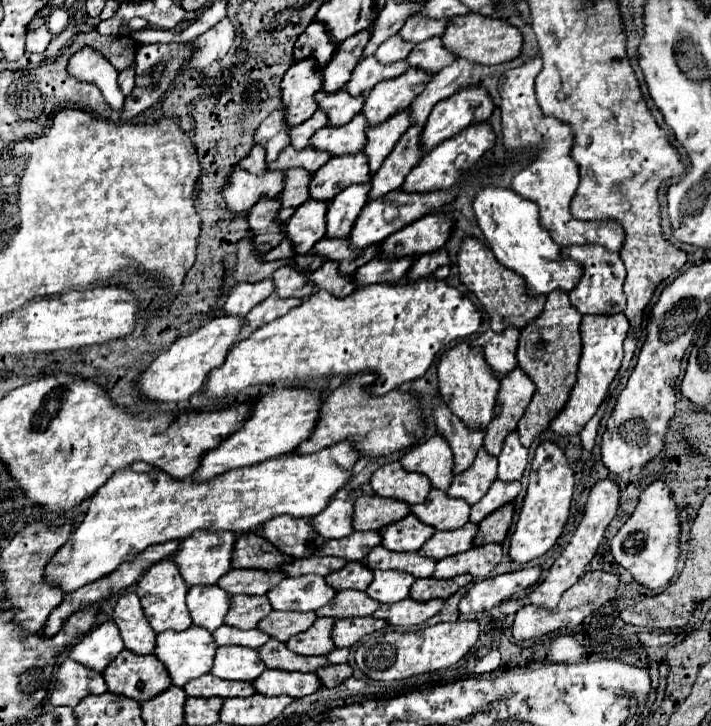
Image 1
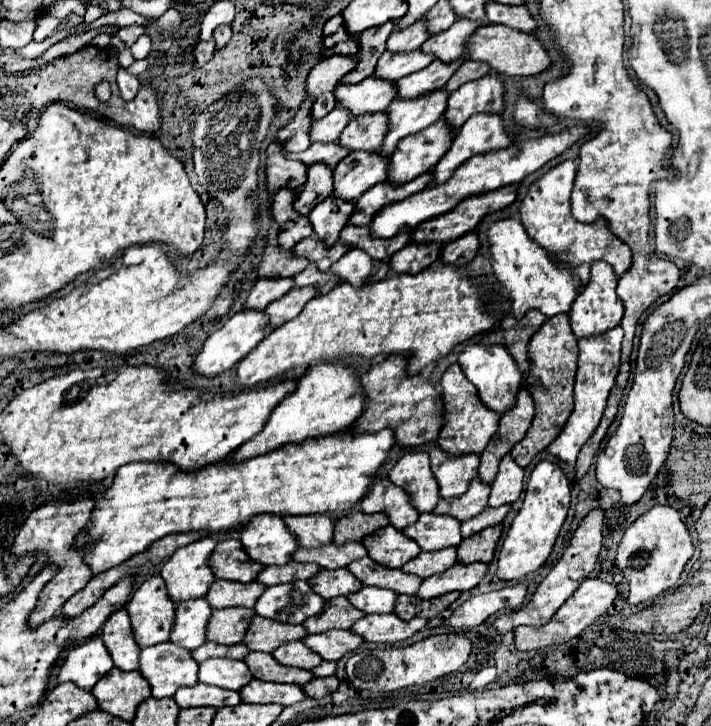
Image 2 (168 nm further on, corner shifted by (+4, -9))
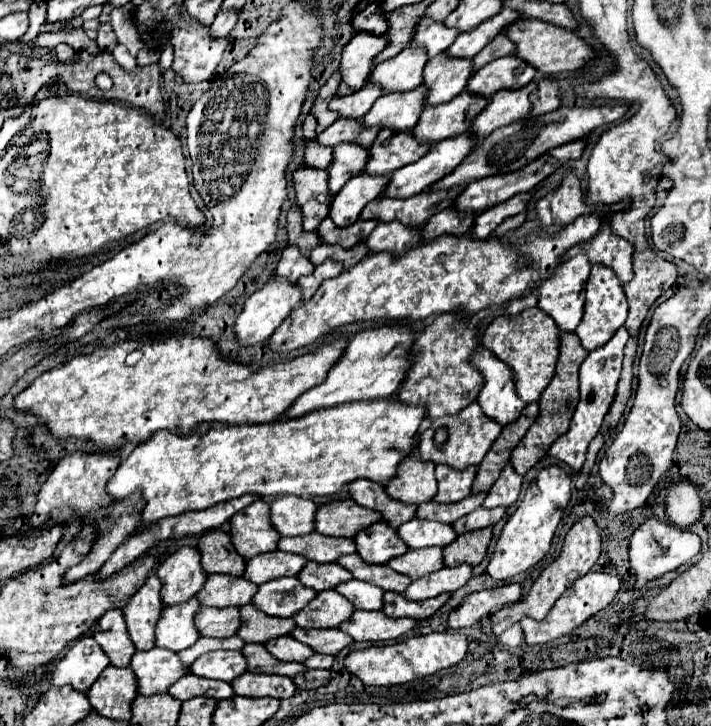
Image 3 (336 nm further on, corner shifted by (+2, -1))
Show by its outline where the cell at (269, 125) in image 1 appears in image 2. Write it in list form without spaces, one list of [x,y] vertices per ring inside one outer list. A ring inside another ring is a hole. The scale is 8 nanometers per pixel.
[[[307,97],[301,109],[297,111],[295,119],[285,129],[279,131],[277,141],[285,145],[285,151],[301,151],[311,145],[309,141],[309,129],[313,123],[313,117],[309,117],[311,107],[313,107],[313,97]]]

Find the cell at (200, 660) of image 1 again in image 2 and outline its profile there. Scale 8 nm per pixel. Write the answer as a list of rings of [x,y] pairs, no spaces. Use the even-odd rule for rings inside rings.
[[[171,641],[153,645],[139,655],[139,673],[149,681],[151,697],[173,697],[179,687],[197,685],[197,663],[191,653]]]

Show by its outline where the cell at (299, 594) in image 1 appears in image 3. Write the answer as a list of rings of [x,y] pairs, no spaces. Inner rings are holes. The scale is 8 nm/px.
[[[281,577],[259,585],[259,591],[251,603],[267,615],[293,617],[315,595],[317,591],[305,587],[297,577]]]

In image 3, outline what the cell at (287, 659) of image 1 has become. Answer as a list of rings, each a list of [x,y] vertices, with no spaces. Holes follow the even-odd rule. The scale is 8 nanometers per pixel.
[[[247,643],[241,651],[247,659],[247,669],[251,673],[271,673],[271,675],[285,675],[285,677],[297,677],[307,671],[303,663],[285,663],[275,657],[265,649],[265,645],[259,643]]]

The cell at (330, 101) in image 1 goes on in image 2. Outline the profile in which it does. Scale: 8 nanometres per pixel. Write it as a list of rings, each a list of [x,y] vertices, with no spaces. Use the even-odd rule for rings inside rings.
[[[371,75],[357,85],[339,85],[335,97],[341,107],[347,107],[357,117],[363,113],[385,111],[397,97],[397,85],[393,81],[377,81],[377,77]]]

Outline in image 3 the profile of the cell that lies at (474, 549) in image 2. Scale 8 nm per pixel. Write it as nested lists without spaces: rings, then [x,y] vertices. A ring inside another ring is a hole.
[[[491,527],[471,531],[467,535],[459,535],[447,549],[443,549],[443,559],[447,567],[455,567],[459,563],[469,563],[469,565],[479,565],[483,557],[487,555],[487,547],[491,543]]]

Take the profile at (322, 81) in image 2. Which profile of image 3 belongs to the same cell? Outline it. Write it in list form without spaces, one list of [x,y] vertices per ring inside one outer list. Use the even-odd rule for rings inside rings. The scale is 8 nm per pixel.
[[[357,33],[343,49],[341,63],[339,63],[339,75],[341,83],[337,89],[337,97],[351,95],[359,91],[365,85],[367,73],[373,69],[371,61],[377,53],[383,51],[383,37],[375,37],[371,33]]]

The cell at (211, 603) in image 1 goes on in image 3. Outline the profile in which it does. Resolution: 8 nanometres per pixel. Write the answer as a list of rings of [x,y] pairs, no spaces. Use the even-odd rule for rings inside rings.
[[[191,597],[189,601],[165,607],[155,631],[155,645],[181,651],[193,645],[199,639],[199,631],[195,627],[195,613],[201,607],[197,597]]]

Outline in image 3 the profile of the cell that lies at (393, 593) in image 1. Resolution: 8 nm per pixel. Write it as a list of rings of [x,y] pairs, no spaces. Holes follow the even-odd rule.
[[[351,579],[347,583],[341,583],[335,587],[343,597],[347,597],[357,609],[365,609],[365,611],[379,611],[383,609],[383,589],[379,589],[377,585],[359,581],[359,579]]]

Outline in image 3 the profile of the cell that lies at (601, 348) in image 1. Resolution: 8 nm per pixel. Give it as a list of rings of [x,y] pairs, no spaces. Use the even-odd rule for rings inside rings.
[[[619,327],[617,333],[601,347],[593,349],[587,353],[585,361],[581,363],[581,369],[579,369],[579,383],[581,383],[581,399],[579,399],[579,405],[573,413],[573,419],[571,419],[571,427],[569,431],[559,437],[551,449],[549,449],[549,455],[551,457],[557,457],[559,461],[567,463],[569,467],[573,467],[575,471],[581,469],[583,461],[585,461],[585,451],[587,451],[587,445],[591,443],[591,439],[597,435],[601,423],[603,423],[603,417],[605,413],[609,411],[609,405],[615,397],[615,391],[617,391],[617,381],[619,381],[619,373],[621,373],[621,361],[623,361],[623,347],[629,339],[629,333],[625,327]]]

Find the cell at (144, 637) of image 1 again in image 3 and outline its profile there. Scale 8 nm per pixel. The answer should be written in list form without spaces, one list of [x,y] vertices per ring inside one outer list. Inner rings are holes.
[[[121,609],[107,611],[97,621],[93,637],[101,645],[101,649],[109,655],[111,665],[115,667],[127,667],[131,663],[133,653],[137,651],[133,641],[129,639],[129,631],[125,627],[125,617]]]

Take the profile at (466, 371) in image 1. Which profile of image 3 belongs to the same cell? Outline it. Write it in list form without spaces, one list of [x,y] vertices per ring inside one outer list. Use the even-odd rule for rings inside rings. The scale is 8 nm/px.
[[[477,401],[469,403],[461,413],[449,417],[449,421],[437,421],[437,423],[431,423],[421,435],[419,435],[419,457],[423,457],[425,461],[433,461],[433,463],[445,463],[445,465],[451,465],[455,469],[465,469],[469,465],[479,465],[485,457],[485,453],[489,451],[491,443],[497,439],[497,435],[501,433],[501,425],[493,419],[489,419]],[[437,427],[445,427],[449,437],[445,443],[437,445],[433,435],[435,435],[435,429]]]

